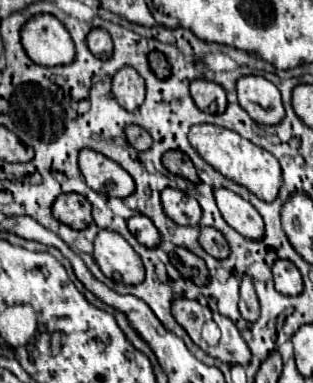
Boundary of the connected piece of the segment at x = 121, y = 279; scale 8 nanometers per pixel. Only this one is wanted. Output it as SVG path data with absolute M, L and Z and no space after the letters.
M101 231L95 237L93 257L103 275L123 285L139 285L145 279L145 267L133 247L115 231Z

